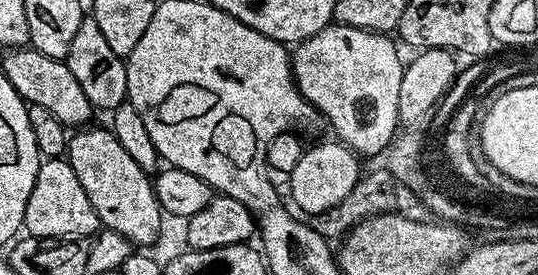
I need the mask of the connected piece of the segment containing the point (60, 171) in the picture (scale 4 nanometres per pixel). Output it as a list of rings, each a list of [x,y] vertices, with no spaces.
[[[47,158],[40,163],[33,194],[25,206],[23,228],[33,236],[93,236],[100,231],[97,210],[93,210],[89,194],[81,190],[81,182],[66,159]]]

